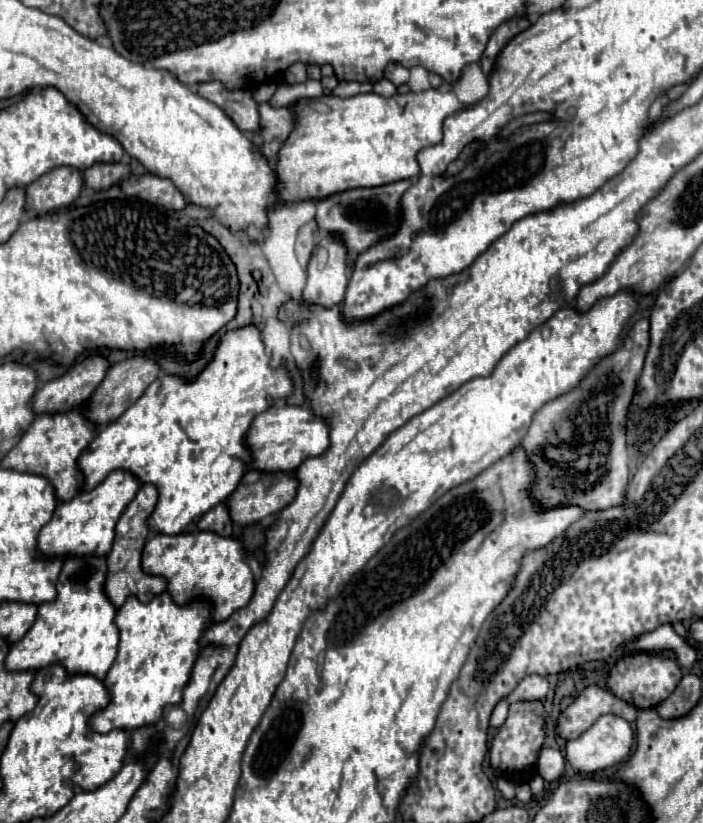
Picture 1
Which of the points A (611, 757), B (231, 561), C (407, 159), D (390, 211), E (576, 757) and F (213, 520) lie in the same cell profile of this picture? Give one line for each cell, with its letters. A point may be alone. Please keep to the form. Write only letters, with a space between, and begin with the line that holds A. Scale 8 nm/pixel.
A E
B
C
D
F

